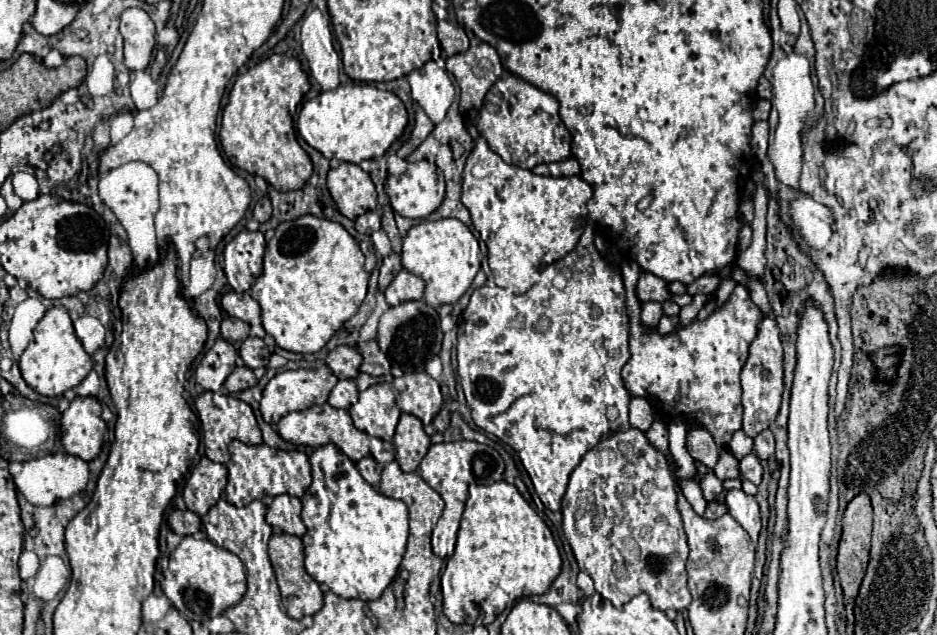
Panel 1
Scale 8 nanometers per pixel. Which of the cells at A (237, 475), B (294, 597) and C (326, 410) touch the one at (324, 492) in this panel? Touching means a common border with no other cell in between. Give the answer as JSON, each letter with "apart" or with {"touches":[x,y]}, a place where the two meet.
{"A":{"touches":[311,478]},"B":{"touches":[305,568]},"C":{"touches":[338,450]}}

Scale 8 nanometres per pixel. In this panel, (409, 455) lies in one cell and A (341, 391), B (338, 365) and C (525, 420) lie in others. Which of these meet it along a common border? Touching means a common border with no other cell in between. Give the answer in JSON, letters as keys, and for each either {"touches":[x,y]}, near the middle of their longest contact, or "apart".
{"A":"apart","B":"apart","C":"apart"}

